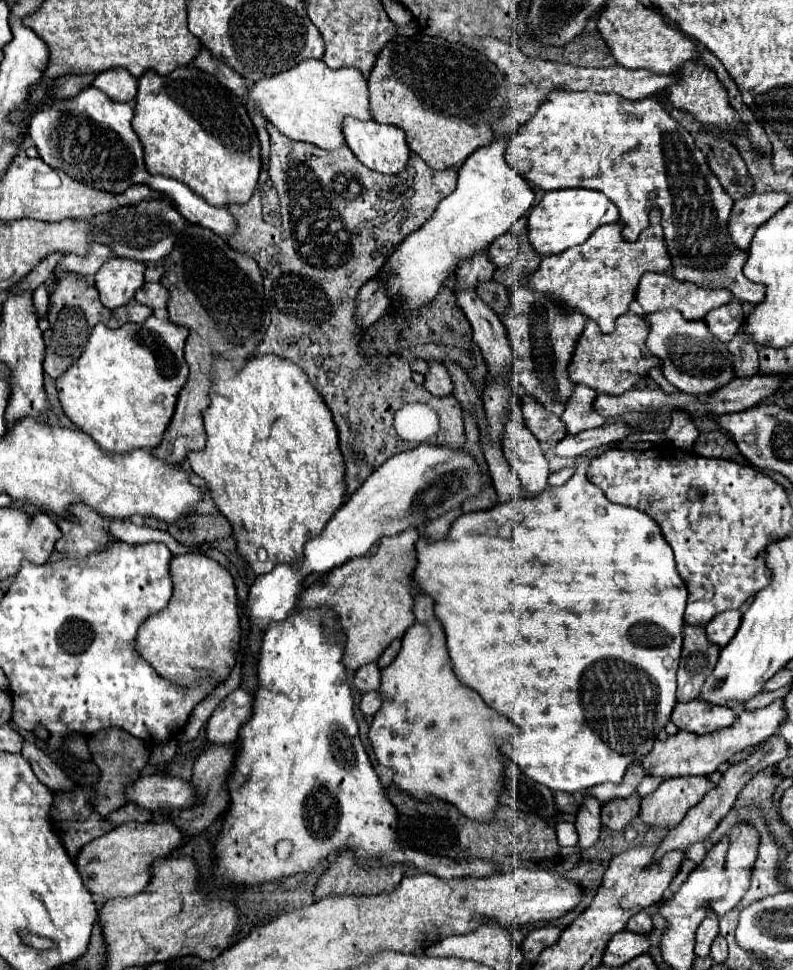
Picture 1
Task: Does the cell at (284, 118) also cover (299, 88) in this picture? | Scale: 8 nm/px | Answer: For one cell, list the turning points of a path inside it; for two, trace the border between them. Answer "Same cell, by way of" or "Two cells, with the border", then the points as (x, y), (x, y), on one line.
Same cell, by way of (295, 103)

